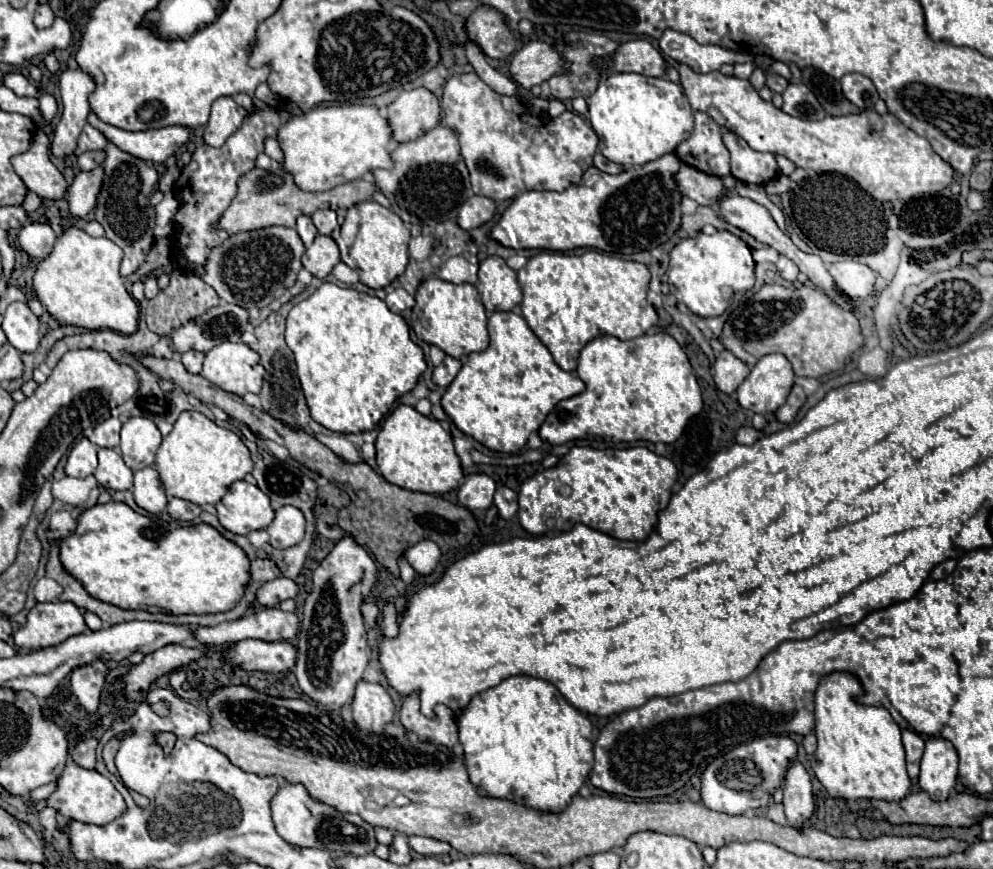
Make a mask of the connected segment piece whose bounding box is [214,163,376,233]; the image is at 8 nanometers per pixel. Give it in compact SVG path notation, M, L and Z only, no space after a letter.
M278 163L272 165L272 169L262 171L262 169L252 169L238 181L238 193L232 199L230 207L222 213L222 217L214 223L214 229L222 229L226 233L242 233L242 231L254 231L270 225L284 225L284 227L294 227L298 215L312 215L316 209L330 207L330 209L340 209L340 207L352 207L358 201L370 199L372 193L376 191L372 181L350 181L344 185L338 185L328 191L318 191L318 193L304 193L300 191L292 175L282 171Z

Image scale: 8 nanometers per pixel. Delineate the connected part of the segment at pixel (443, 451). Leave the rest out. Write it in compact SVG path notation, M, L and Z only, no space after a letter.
M398 405L382 423L376 439L376 461L386 481L408 491L444 495L458 489L464 477L460 459L452 445L452 437L436 419L424 417L408 405Z

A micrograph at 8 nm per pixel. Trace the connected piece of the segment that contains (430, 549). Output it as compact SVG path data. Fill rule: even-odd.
M420 541L420 543L412 545L404 553L404 557L414 567L414 571L418 571L420 575L430 575L440 559L440 549L434 541Z

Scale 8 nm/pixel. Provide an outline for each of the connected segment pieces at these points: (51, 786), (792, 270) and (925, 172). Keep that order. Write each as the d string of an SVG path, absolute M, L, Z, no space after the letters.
M48 783L48 785L42 785L42 787L34 789L34 791L30 791L28 797L30 797L32 801L44 801L54 789L56 789L56 783Z
M780 255L778 271L780 271L780 275L782 275L786 281L796 281L796 277L798 277L798 273L800 273L798 265L796 265L794 261L790 261L788 257L784 257L784 255Z
M678 65L680 73L680 85L686 91L686 97L694 111L708 113L720 127L726 127L728 131L734 131L738 137L742 137L752 149L756 151L768 151L774 155L784 155L790 159L796 167L810 169L816 173L842 173L846 177L852 177L864 191L868 191L877 201L904 200L908 202L914 198L922 198L932 193L942 191L954 181L954 169L948 165L938 153L932 151L930 143L916 135L912 129L908 129L898 117L892 117L892 113L878 115L876 111L860 111L850 115L832 117L826 115L822 121L802 121L796 119L782 109L774 107L772 101L764 101L756 89L752 89L750 81L738 79L734 75L722 75L720 71L712 73L696 73L688 65Z

